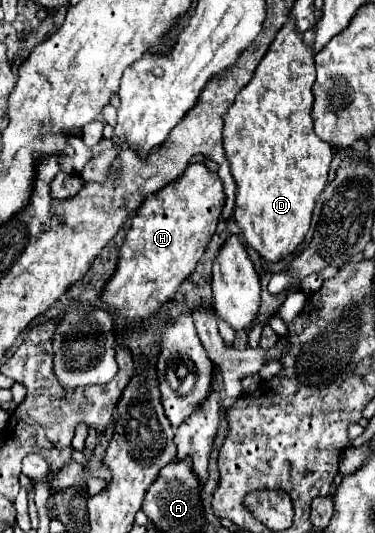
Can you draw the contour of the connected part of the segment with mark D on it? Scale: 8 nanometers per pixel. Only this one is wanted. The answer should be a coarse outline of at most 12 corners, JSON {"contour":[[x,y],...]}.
{"contour":[[294,20],[224,116],[234,222],[266,262],[304,242],[332,148]]}

